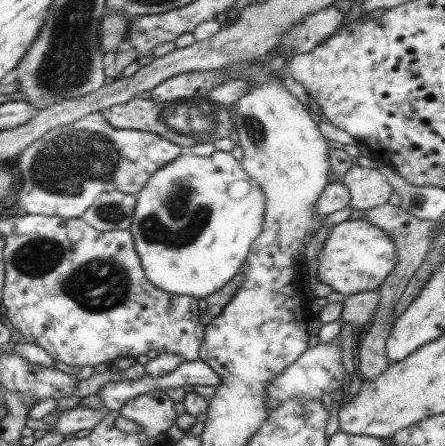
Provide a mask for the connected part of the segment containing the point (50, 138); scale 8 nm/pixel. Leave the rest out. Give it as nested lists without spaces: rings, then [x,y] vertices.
[[[102,112],[91,113],[70,125],[48,130],[48,133],[18,155],[17,166],[22,181],[18,189],[17,205],[28,214],[60,216],[64,219],[80,218],[92,207],[101,192],[118,190],[137,196],[157,169],[168,165],[168,162],[180,157],[184,151],[181,145],[176,145],[155,133],[118,129],[105,120]]]

